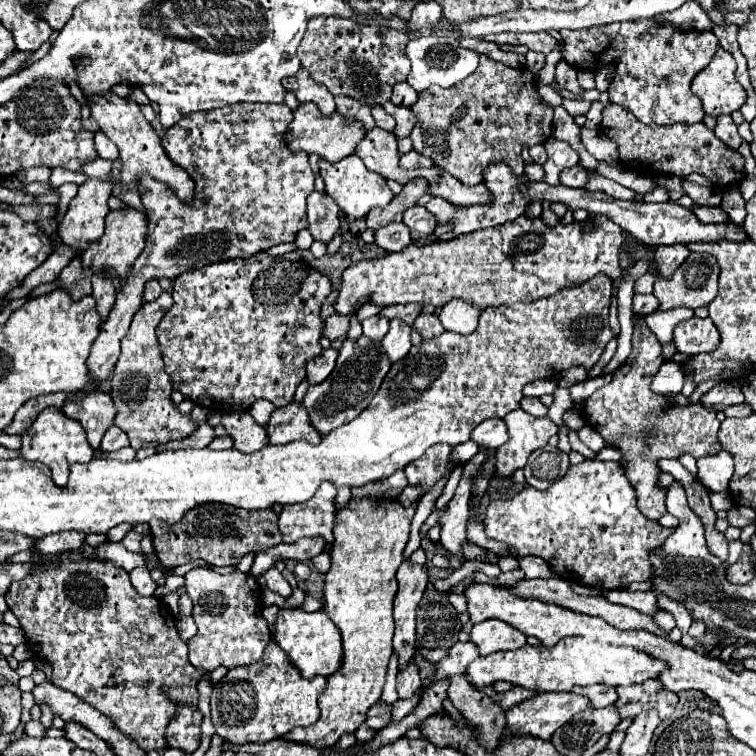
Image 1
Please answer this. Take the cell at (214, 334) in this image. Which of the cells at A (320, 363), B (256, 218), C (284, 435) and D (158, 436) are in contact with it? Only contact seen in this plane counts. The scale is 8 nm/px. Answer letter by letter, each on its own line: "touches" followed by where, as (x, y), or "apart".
A: touches (310, 360)
B: touches (219, 262)
C: touches (285, 405)
D: touches (158, 343)

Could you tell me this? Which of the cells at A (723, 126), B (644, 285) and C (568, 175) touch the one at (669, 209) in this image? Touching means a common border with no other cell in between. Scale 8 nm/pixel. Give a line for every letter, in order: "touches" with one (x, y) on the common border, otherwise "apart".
A: apart
B: apart
C: touches (571, 186)

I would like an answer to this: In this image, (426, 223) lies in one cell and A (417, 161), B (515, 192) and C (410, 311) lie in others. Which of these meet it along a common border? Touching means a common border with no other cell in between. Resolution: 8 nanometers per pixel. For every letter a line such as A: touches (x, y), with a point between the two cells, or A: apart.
A: apart
B: touches (431, 214)
C: apart

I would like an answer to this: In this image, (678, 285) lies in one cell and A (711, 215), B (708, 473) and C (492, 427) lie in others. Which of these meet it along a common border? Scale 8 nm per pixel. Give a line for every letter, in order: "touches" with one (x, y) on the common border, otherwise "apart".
A: apart
B: apart
C: apart

